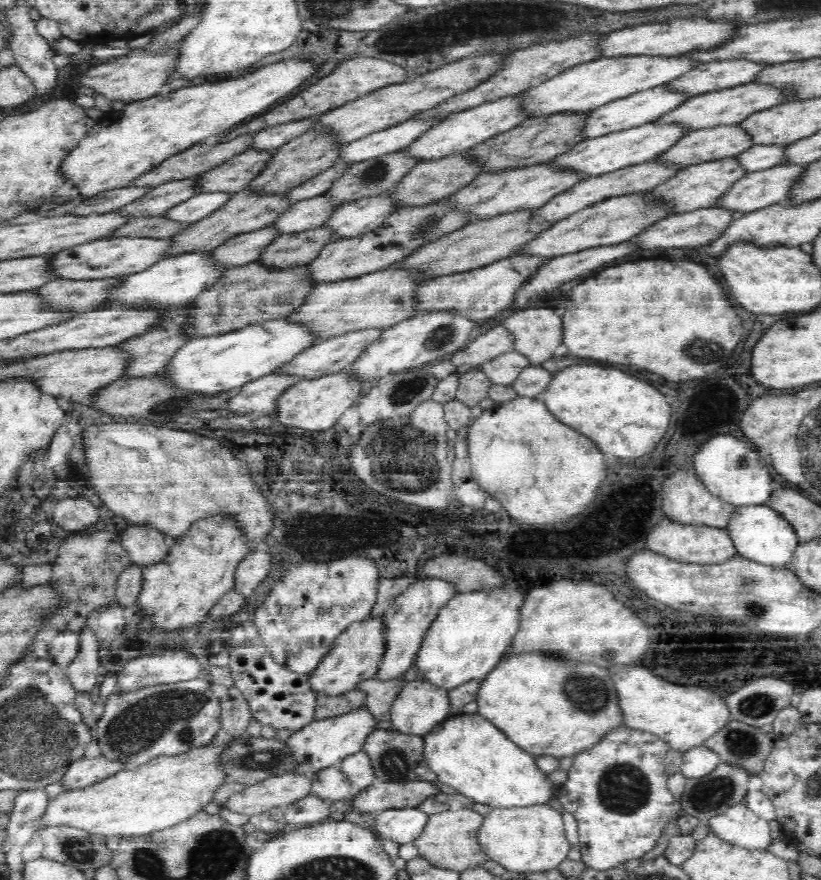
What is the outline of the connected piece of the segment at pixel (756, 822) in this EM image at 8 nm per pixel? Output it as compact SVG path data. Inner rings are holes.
M744 801L729 806L723 813L709 819L708 826L715 834L744 848L767 848L771 839L769 824L764 818L757 816Z

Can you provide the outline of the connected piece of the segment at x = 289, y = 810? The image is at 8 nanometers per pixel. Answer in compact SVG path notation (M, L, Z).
M308 796L287 805L284 821L286 825L306 826L322 822L330 812L331 801Z

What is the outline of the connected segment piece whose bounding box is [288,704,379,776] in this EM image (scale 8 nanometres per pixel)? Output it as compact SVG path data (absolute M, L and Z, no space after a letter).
M358 705L342 714L331 716L322 720L314 719L306 726L298 729L288 740L301 766L295 773L313 776L318 770L339 765L344 758L363 751L366 742L378 729L378 717L370 711L368 705Z

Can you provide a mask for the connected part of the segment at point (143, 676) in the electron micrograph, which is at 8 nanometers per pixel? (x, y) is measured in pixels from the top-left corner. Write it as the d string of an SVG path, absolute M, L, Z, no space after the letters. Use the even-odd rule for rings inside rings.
M165 650L156 656L134 658L118 673L118 686L125 689L147 684L175 683L196 679L203 662L183 650Z

